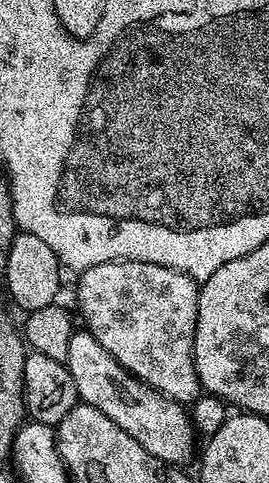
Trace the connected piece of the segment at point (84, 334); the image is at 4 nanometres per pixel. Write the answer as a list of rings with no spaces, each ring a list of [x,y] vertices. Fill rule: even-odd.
[[[88,330],[74,332],[65,364],[76,383],[79,401],[98,408],[154,458],[173,466],[185,465],[191,458],[196,431],[189,411],[128,373]]]

